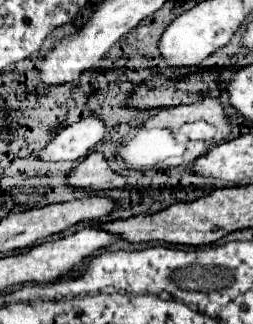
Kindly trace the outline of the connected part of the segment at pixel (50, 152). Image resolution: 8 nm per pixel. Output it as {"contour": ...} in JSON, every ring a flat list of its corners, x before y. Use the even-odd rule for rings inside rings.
{"contour":[[96,116,82,118,62,128,56,138,40,152,44,160,84,160,108,134,108,124]]}

